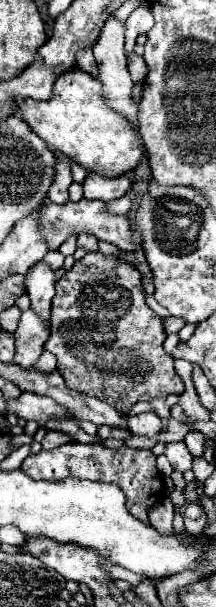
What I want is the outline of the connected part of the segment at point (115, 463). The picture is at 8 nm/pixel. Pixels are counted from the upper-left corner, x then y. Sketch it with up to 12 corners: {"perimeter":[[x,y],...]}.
{"perimeter":[[66,443],[28,455],[32,479],[114,483],[132,515],[164,499],[156,455]]}

